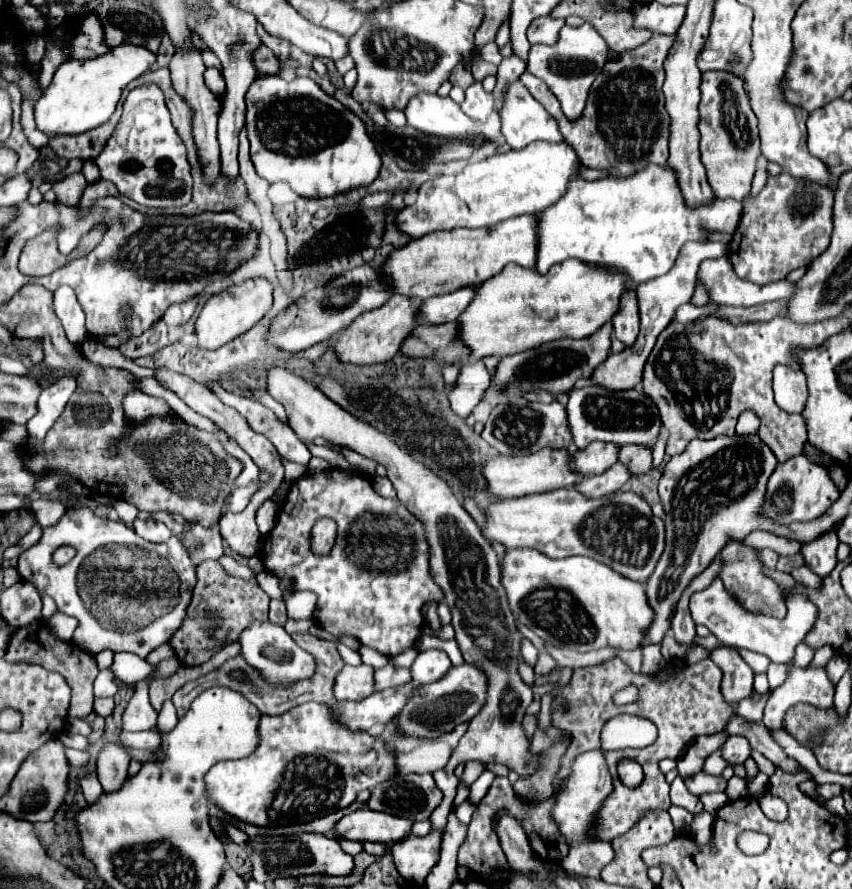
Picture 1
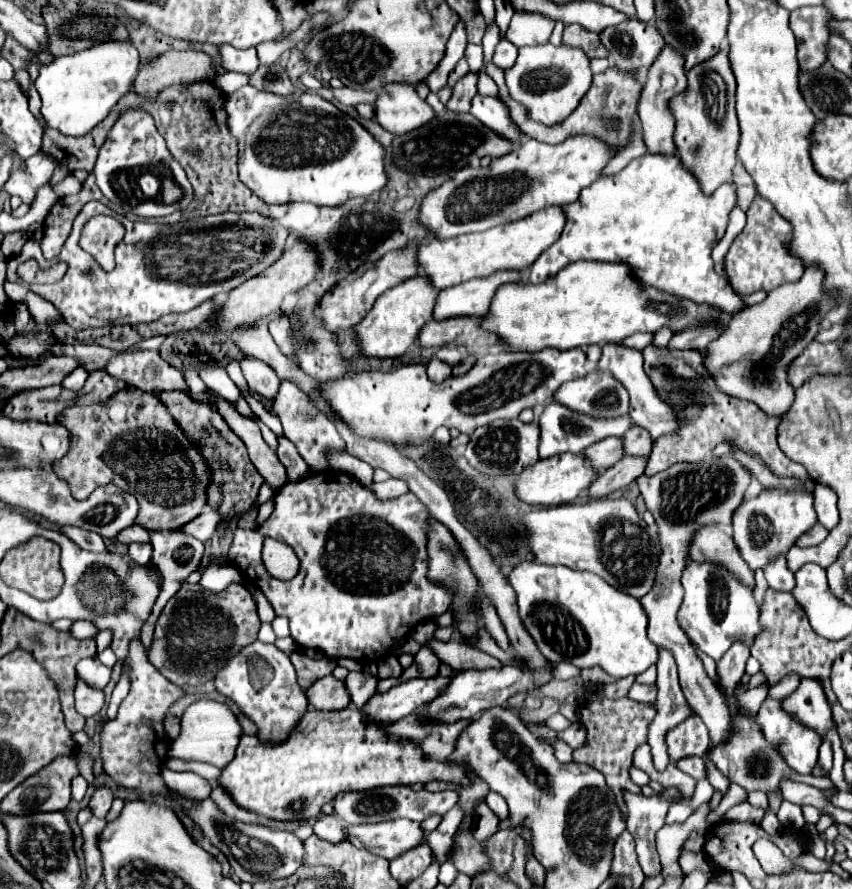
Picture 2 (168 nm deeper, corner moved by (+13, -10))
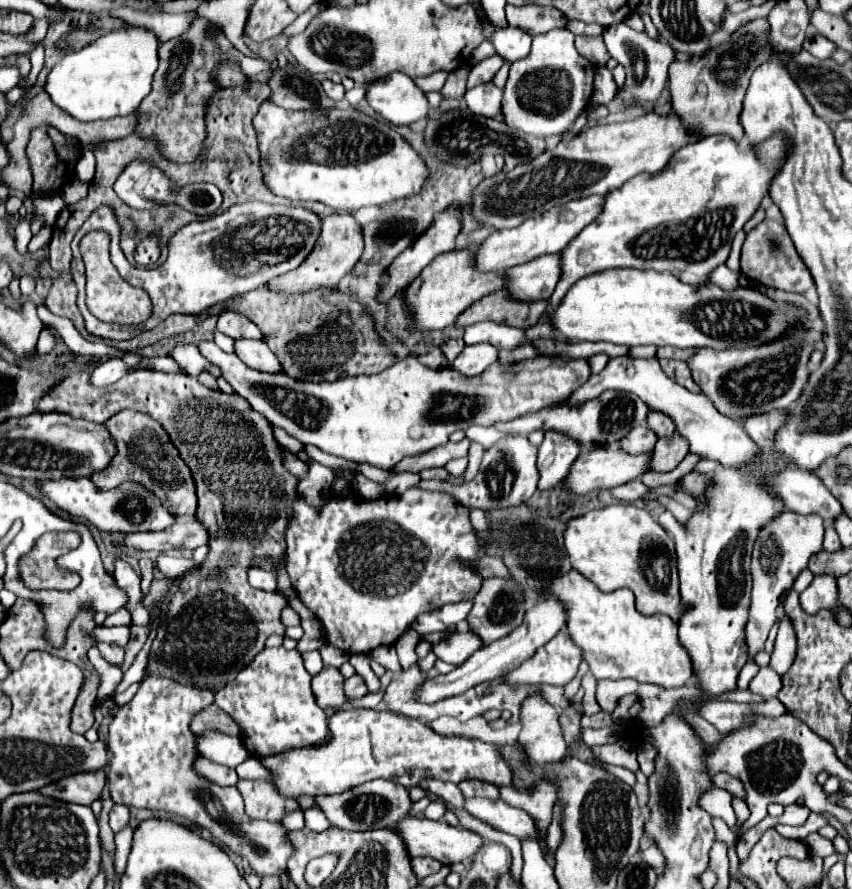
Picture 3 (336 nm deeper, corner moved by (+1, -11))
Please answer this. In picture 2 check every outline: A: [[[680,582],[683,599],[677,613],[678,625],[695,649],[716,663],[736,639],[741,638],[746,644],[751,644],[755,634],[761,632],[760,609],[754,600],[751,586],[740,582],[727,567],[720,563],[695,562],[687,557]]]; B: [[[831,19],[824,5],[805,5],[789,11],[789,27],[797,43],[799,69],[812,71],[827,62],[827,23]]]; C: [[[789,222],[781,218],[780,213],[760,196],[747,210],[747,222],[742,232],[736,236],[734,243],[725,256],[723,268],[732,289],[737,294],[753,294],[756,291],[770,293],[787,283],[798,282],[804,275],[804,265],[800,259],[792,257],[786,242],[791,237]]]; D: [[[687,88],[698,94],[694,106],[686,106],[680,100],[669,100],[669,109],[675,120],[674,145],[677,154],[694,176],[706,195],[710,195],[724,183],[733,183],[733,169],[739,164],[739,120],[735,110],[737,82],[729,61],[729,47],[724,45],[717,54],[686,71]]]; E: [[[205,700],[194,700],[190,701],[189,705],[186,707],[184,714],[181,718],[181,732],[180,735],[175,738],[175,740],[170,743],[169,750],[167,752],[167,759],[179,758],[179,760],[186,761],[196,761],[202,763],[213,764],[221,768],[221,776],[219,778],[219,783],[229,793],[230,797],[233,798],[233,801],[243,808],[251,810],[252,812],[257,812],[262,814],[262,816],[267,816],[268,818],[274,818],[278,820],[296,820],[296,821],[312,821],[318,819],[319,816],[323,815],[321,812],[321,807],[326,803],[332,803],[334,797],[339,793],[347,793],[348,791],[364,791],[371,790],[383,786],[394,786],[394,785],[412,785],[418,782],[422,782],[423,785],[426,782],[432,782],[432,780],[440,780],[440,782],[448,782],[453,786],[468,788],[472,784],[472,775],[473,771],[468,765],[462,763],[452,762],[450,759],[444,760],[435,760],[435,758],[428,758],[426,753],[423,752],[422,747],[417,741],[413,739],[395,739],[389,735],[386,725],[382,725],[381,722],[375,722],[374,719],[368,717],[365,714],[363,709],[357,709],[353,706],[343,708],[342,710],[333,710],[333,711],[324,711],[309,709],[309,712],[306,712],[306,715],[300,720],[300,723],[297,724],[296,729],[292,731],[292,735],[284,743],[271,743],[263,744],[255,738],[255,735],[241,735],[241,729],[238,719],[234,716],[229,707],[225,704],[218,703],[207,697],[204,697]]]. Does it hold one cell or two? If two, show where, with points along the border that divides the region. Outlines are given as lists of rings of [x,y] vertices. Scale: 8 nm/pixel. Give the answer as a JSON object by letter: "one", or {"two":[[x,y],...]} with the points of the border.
{"A":"one","B":"one","C":"one","D":"one","E":{"two":[[241,735],[234,752],[234,757],[221,769]]}}

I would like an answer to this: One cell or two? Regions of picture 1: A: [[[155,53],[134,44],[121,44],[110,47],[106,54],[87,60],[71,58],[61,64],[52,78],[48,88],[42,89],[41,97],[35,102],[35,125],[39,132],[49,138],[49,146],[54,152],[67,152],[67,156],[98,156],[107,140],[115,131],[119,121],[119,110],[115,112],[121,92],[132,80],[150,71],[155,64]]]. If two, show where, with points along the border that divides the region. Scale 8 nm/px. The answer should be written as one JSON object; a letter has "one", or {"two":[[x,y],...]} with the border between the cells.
{"A":{"two":[[115,112],[103,123],[77,135],[54,135],[49,139]]}}

